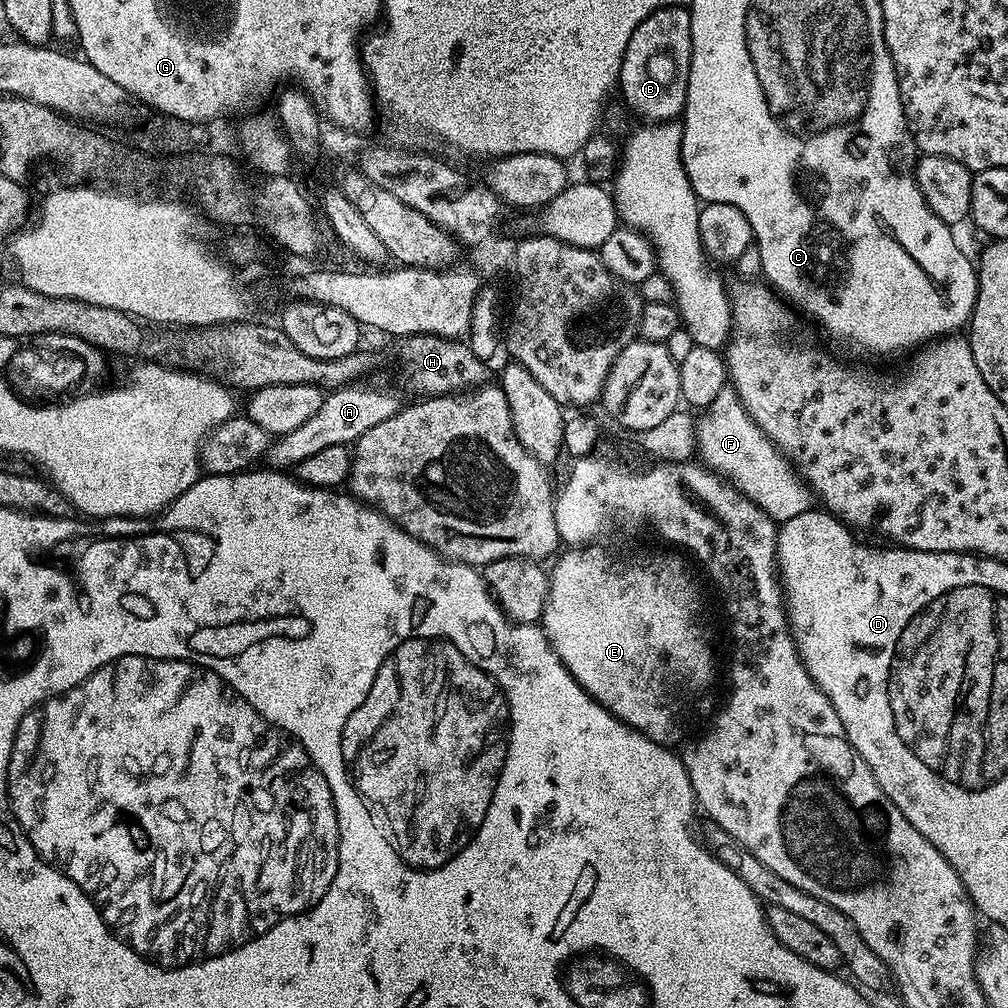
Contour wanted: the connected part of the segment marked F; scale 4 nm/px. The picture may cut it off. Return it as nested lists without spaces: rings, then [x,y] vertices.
[[[731,386],[718,390],[718,398],[699,413],[696,425],[696,452],[704,467],[712,469],[733,484],[770,519],[783,522],[813,507],[811,488],[800,479],[792,463],[766,438],[764,431],[750,418],[738,394]]]

